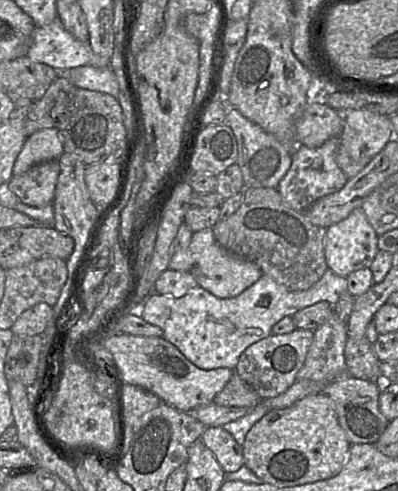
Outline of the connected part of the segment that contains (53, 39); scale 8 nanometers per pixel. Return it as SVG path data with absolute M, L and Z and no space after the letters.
M59 18L49 25L35 27L25 57L49 65L58 72L84 65L97 66L101 62L101 57L94 54L88 42L77 40L65 29Z

